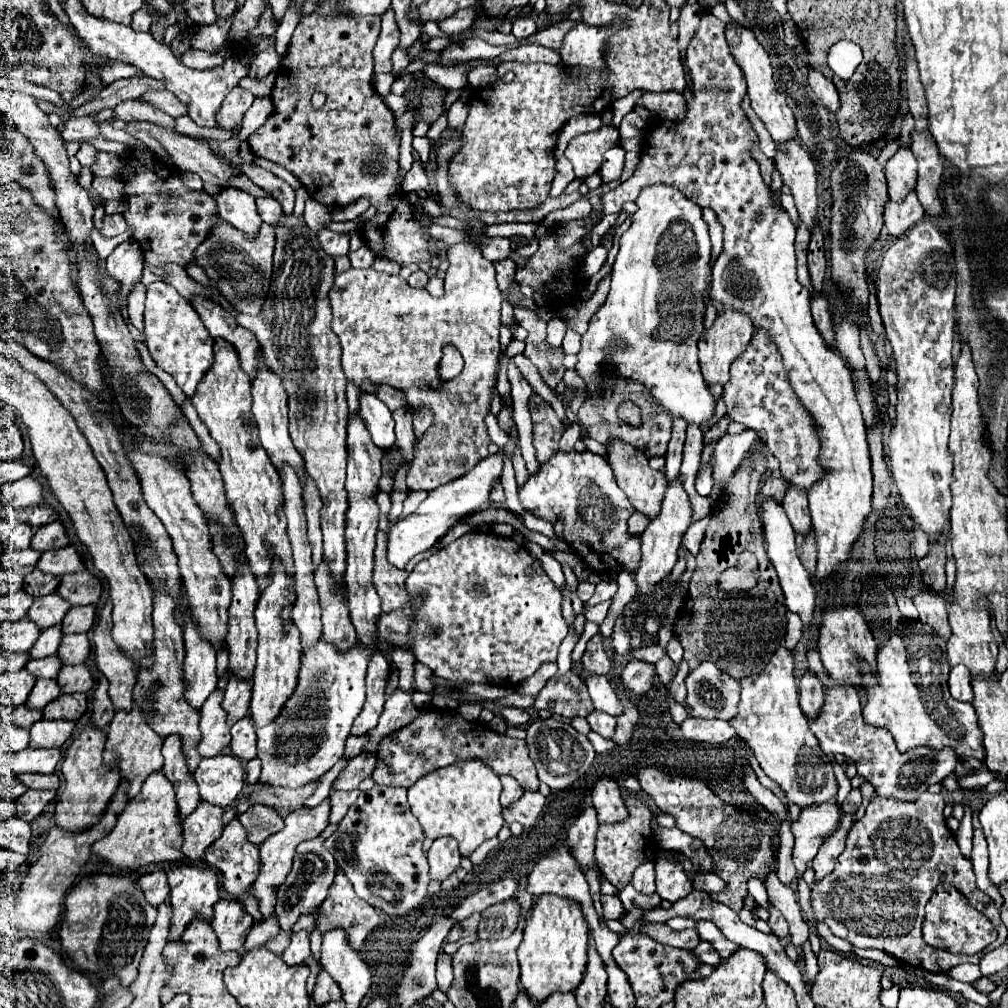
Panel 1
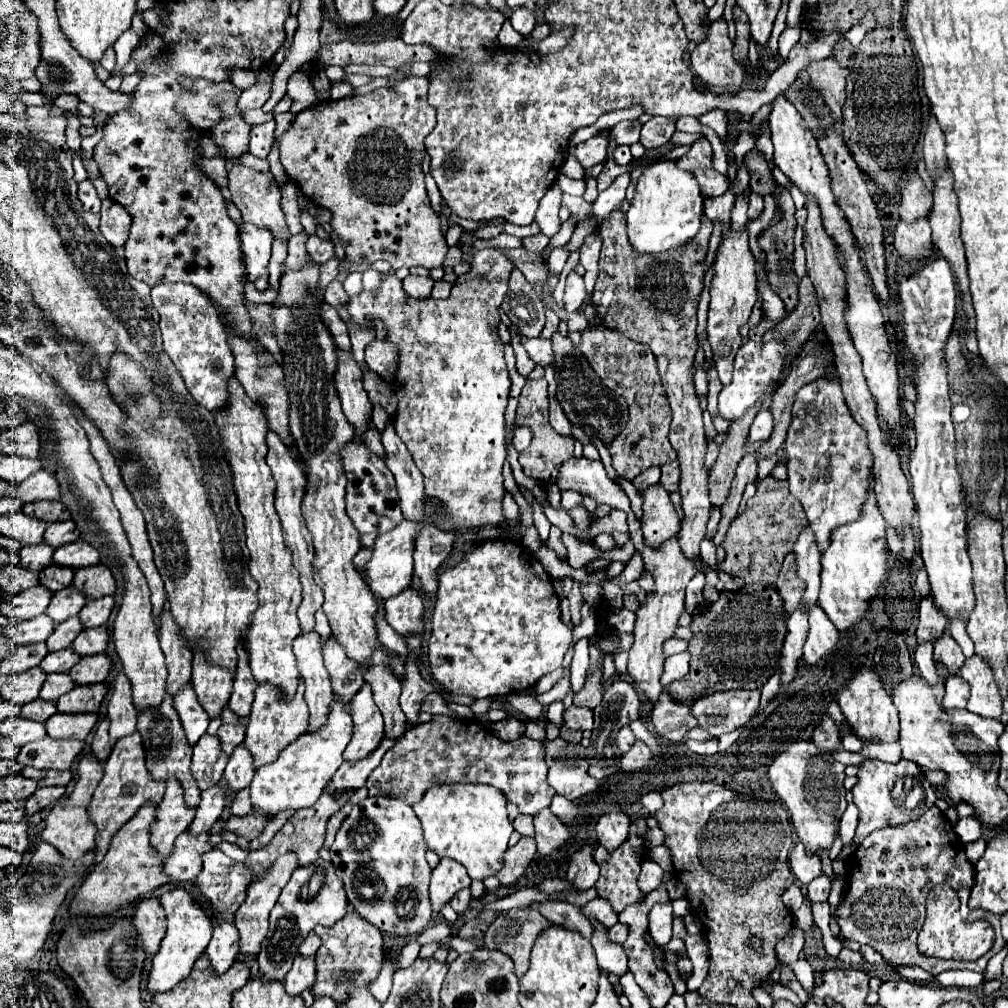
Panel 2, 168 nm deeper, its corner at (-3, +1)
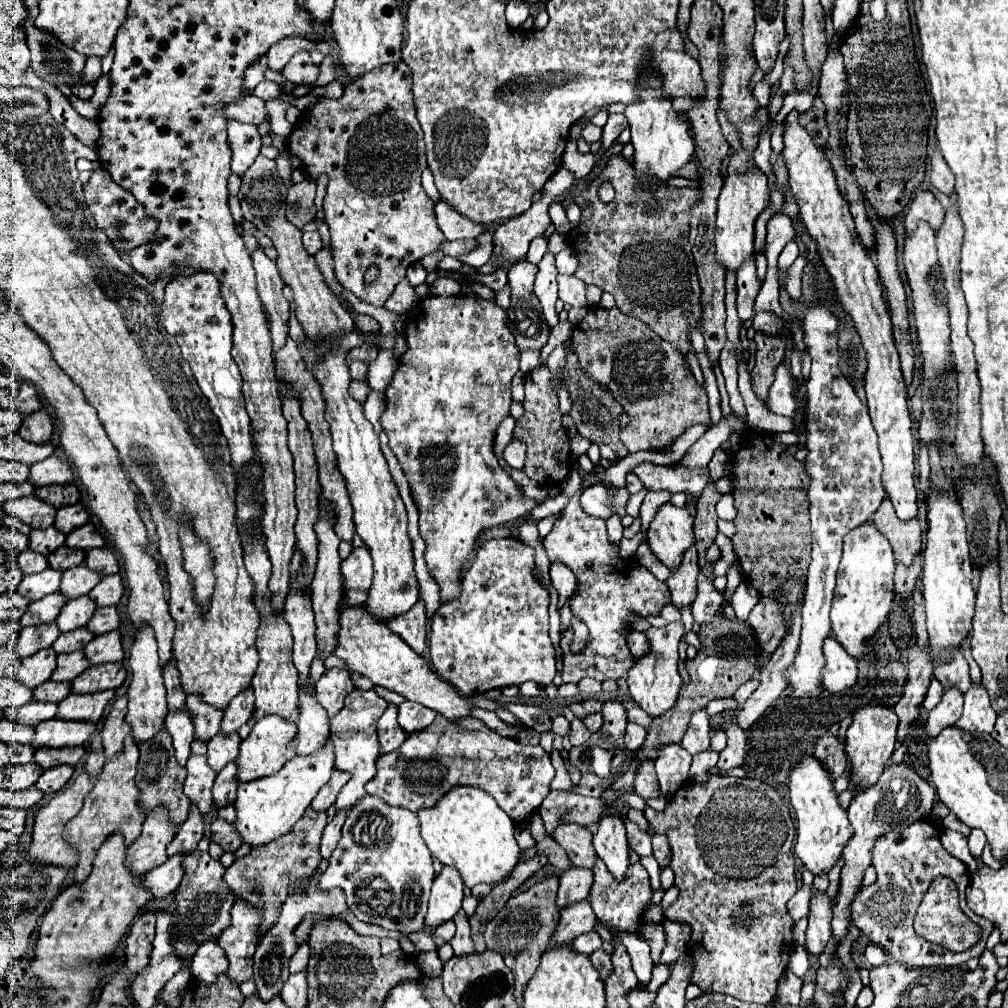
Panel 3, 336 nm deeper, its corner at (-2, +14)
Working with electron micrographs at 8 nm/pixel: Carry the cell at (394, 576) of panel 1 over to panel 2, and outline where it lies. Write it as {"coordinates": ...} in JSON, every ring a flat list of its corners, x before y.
{"coordinates":[[406,588,396,598,388,598,384,604,386,622,400,636,422,636,424,634,424,604,416,590]]}

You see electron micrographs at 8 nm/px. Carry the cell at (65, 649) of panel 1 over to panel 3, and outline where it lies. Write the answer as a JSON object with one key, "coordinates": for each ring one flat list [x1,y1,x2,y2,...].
{"coordinates":[[103,607,93,613,93,617,87,623,87,629,95,635,103,635,107,631,115,631,119,627,119,615,115,607]]}

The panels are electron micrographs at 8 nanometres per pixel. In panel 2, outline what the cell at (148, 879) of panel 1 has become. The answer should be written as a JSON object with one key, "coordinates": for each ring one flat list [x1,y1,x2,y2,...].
{"coordinates":[[142,900,136,908,134,928,138,932,138,946,146,952,146,958,154,958,160,942,164,938,164,910,160,910,160,900]]}

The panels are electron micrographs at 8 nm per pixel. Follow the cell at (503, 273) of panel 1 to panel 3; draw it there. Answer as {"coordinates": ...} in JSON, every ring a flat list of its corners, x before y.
{"coordinates":[[517,261,509,269,511,305,509,305,509,329,519,349,539,351,549,337,551,327,543,321,541,303,533,293,533,281,537,265,529,261]]}

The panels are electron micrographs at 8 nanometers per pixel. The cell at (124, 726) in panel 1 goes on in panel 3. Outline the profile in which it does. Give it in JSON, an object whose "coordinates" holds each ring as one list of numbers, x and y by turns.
{"coordinates":[[127,735,127,741,123,745,123,749,105,763,101,775,95,781,95,787,91,789,91,793,85,797,83,809,67,823,65,829,65,839,69,843,73,843,79,853,81,859,77,863,73,883,82,883,87,879,87,875,91,873,93,867,93,859,95,853,99,849,99,845,115,831,121,831,125,835,125,843,131,845,139,833,141,833,141,825,145,821,145,809,139,805,139,789,135,785,135,773,137,773,137,759,139,759,139,749,135,745,135,741,131,741,131,735]]}

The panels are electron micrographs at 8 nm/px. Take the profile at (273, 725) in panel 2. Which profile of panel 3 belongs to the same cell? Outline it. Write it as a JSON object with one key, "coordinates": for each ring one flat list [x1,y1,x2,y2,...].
{"coordinates":[[267,715,263,719,255,719,249,737,239,747,237,779,239,781,253,781,259,777,273,775,275,769,281,769,283,763,295,755,295,737,297,737,295,723,283,721,283,717,279,717,279,715]]}

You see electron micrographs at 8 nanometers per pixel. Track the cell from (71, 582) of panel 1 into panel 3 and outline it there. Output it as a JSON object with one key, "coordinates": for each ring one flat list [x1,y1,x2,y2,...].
{"coordinates":[[107,547,89,549,89,551,87,551,85,565,91,567,95,573,101,573,101,575,111,575,111,573,117,573,117,571,119,571,117,557,115,557,113,551,107,549]]}

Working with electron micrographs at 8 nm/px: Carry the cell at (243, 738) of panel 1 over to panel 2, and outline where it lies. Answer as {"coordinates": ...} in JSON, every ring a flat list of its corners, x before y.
{"coordinates":[[240,744,232,752,228,766,226,766,226,772,224,772,224,782,226,782,228,794,238,794,240,790,248,788,252,778,254,778,252,754,248,754,248,750,244,750,244,744]]}

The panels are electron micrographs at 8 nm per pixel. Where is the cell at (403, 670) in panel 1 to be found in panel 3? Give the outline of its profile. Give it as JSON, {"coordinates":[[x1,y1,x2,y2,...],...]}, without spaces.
{"coordinates":[[403,701,399,705,399,725,405,729,405,733,421,731,429,727,435,719,435,711,427,709,425,705,413,703,413,701]]}

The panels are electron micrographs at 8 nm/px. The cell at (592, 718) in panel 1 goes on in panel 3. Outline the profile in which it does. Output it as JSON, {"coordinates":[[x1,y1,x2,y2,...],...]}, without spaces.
{"coordinates":[[629,723,627,725,627,731,625,731,625,747,629,751,635,751,643,745,645,741,645,735,647,735,647,729,641,727,641,725,635,725,635,723]]}

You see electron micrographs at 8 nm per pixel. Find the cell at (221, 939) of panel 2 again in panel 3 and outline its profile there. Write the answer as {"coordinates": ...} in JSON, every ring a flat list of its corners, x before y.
{"coordinates":[[211,937,199,945,191,959,191,971,195,979,201,979,203,983,213,983,219,973,227,971,227,957,223,949,219,949,217,937]]}

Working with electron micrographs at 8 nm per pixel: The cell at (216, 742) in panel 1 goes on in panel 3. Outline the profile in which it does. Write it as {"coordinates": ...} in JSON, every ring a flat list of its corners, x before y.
{"coordinates":[[193,755,187,761,187,779,183,783,185,795,199,807,203,815,209,813,213,797,211,797,211,787,217,777,217,773,207,765,207,755]]}

